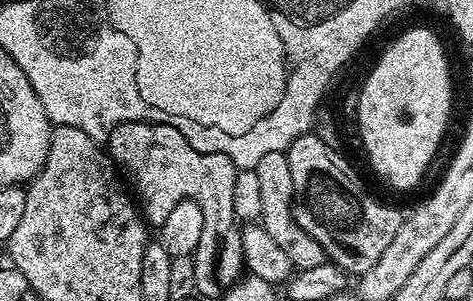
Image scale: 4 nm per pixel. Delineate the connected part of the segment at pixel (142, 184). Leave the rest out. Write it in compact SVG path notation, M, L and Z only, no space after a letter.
M126 121L118 125L107 136L105 145L111 154L112 161L122 170L125 177L125 172L127 172L128 178L126 177L126 180L129 185L129 180L131 180L132 186L130 185L130 188L137 198L138 208L148 226L163 225L165 219L169 219L173 207L177 207L177 203L182 201L198 201L200 207L209 207L212 211L219 211L219 209L226 211L232 208L231 200L234 195L234 181L237 172L233 159L229 159L229 155L221 155L220 153L197 151L177 127L160 125L157 121Z

